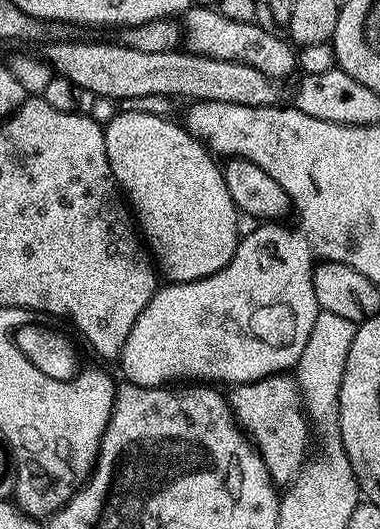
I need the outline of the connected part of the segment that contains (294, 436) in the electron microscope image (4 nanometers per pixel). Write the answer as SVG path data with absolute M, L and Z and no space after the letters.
M282 373L263 377L254 383L239 383L228 392L229 407L237 418L237 425L257 448L274 484L292 484L307 462L311 424L307 418L305 401L292 374Z

